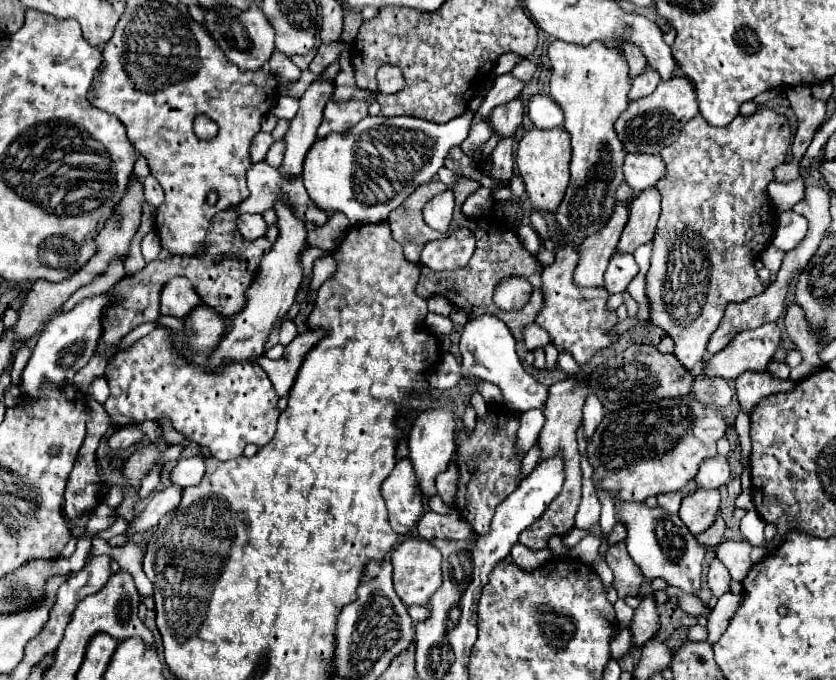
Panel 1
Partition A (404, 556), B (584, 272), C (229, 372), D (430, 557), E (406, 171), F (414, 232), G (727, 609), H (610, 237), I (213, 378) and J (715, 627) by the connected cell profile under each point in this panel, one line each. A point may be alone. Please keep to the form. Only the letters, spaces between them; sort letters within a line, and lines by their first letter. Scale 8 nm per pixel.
A D
B H
C I
E
F
G J

